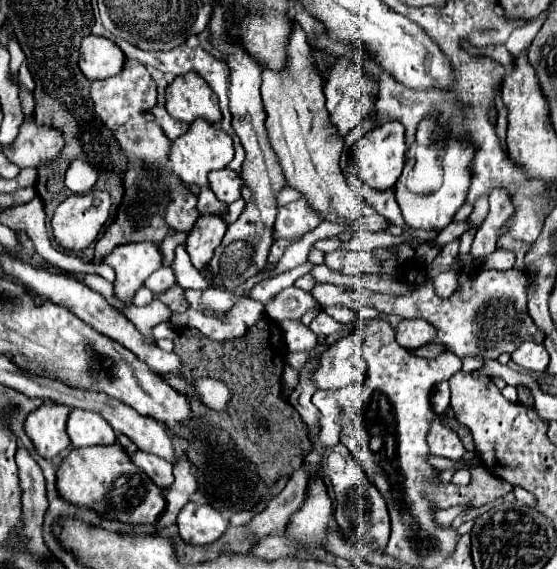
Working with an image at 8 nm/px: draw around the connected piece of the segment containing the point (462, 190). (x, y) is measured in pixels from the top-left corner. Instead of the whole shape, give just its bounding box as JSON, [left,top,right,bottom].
[394,115,478,231]

